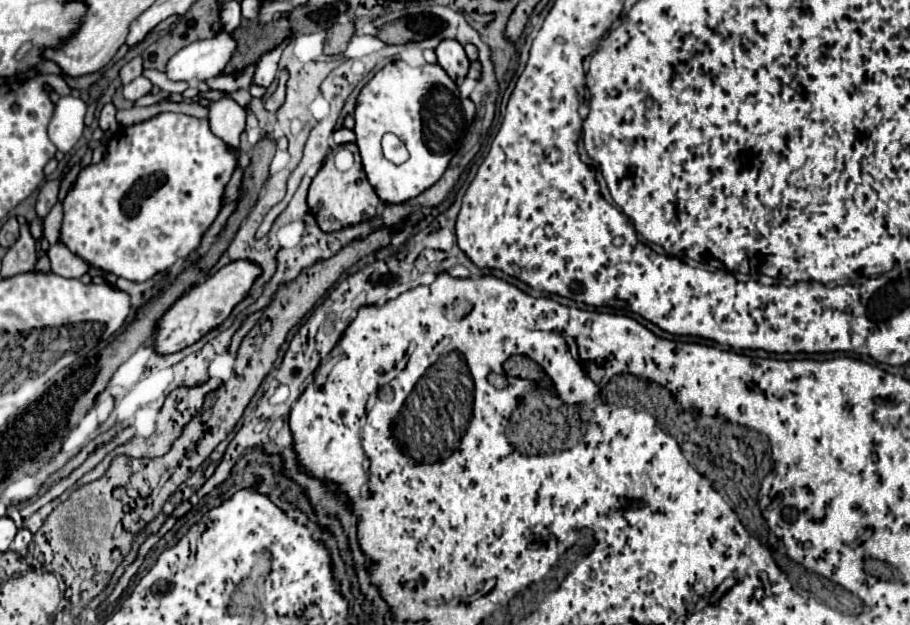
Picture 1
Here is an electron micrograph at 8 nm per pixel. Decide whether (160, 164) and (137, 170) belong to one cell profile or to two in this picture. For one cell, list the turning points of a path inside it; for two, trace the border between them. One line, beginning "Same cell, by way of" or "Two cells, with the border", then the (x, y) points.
Same cell, by way of (147, 170)

